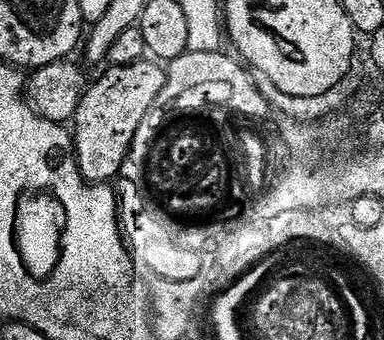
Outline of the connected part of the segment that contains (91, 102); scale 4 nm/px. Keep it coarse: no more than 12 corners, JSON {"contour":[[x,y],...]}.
{"contour":[[151,59],[111,65],[73,122],[83,178],[122,174],[167,82]]}

